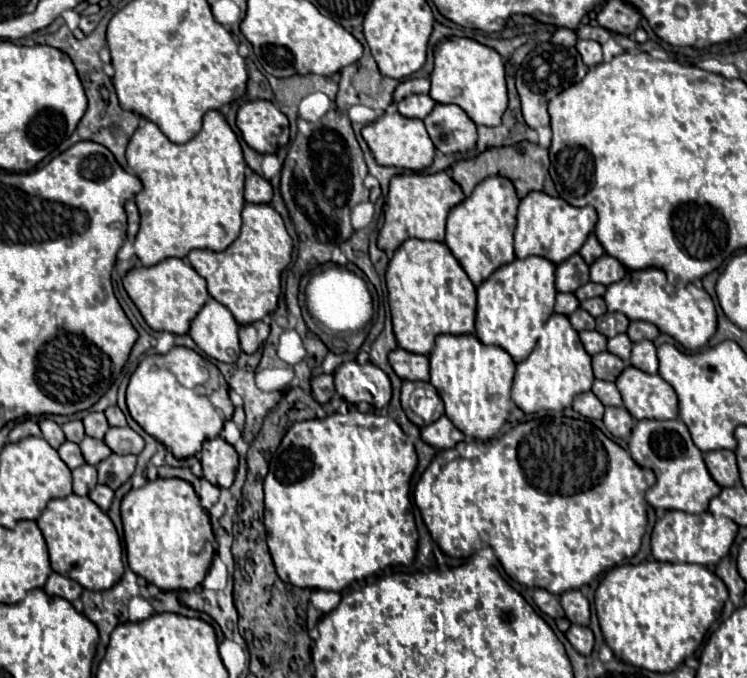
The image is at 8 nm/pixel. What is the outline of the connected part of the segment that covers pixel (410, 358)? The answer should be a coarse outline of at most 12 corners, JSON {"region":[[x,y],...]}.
{"region":[[398,348],[390,366],[400,380],[430,380],[426,356]]}

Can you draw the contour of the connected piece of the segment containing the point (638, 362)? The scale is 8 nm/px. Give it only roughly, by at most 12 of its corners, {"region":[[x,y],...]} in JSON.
{"region":[[650,340],[632,346],[630,364],[646,374],[658,372],[656,348]]}

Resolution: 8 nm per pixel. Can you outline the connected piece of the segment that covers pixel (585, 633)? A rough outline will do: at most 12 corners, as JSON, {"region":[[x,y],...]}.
{"region":[[572,624],[566,638],[582,656],[590,656],[594,634]]}

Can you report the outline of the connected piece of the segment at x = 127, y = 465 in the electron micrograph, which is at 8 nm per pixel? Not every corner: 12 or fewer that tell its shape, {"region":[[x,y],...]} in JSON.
{"region":[[110,454],[98,484],[118,490],[134,472],[136,456]]}

